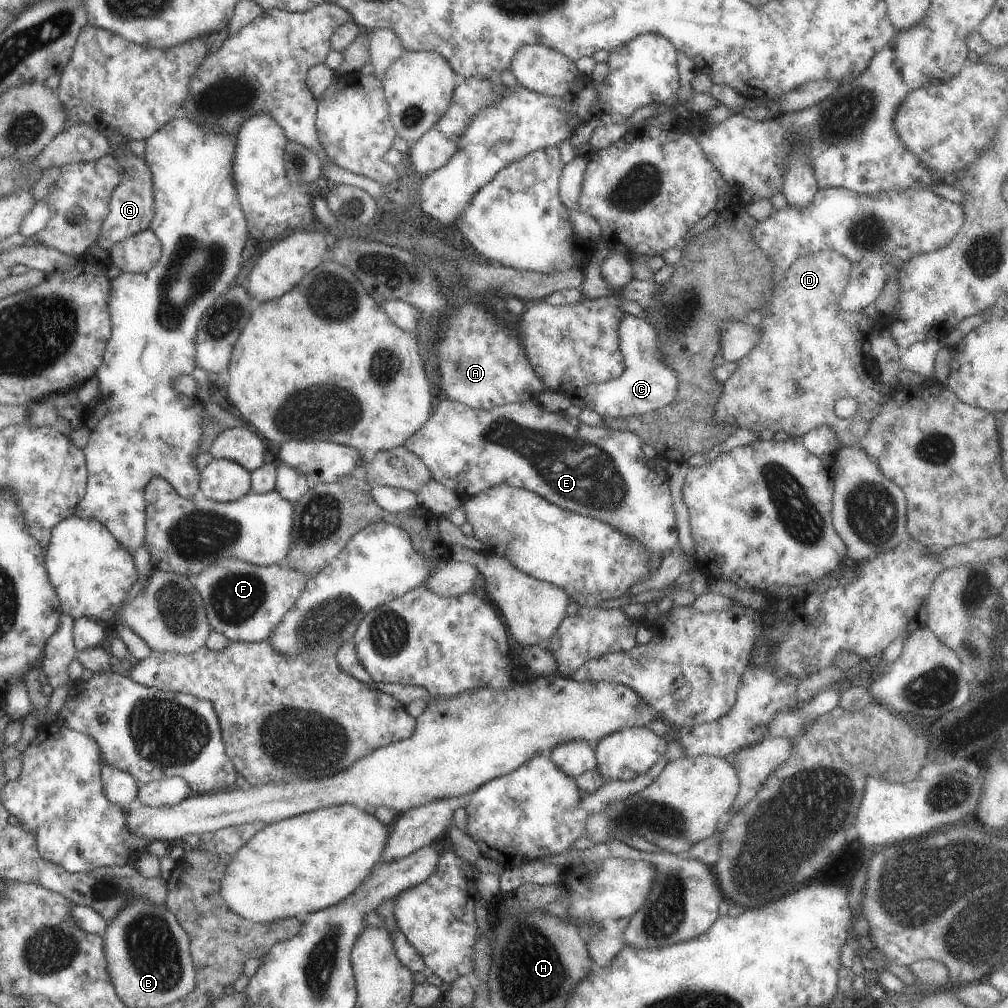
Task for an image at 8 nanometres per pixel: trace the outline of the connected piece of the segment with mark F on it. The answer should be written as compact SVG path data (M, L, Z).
M220 557L189 578L193 578L192 586L201 598L210 630L229 641L249 643L265 641L271 635L309 580L305 573L289 566L255 566Z

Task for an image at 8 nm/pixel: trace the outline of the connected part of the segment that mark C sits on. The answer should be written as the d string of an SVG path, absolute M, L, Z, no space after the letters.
M623 314L616 328L616 342L624 365L623 373L603 383L592 383L585 387L569 390L563 396L572 400L579 408L597 413L601 418L617 421L635 418L672 403L676 394L677 377L658 352L655 330L645 321Z

